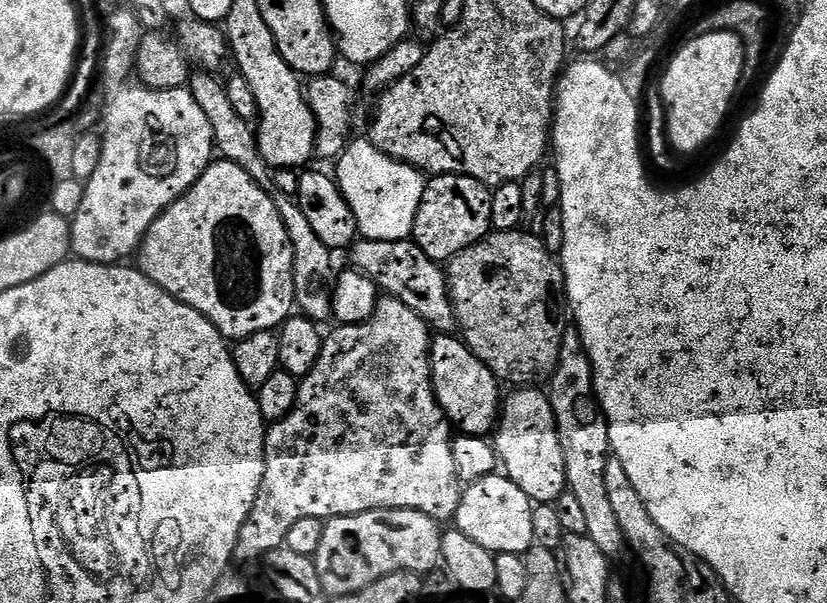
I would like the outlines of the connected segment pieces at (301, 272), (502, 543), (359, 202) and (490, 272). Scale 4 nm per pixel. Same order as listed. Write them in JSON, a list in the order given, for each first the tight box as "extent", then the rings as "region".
[{"extent":[274,191,336,324],"region":[[[277,191],[274,199],[278,214],[286,226],[286,234],[292,243],[295,305],[307,318],[319,324],[325,323],[324,320],[329,321],[332,315],[332,286],[336,276],[336,270],[332,268],[333,249],[327,248],[322,242],[322,238],[318,238],[318,234],[314,234],[306,214],[302,214],[299,204],[291,195]]]},{"extent":[454,474,536,554],"region":[[[493,474],[461,491],[454,527],[494,554],[523,554],[536,544],[533,507],[533,500],[512,480],[503,474]]]},{"extent":[334,138,426,242],"region":[[[367,138],[354,140],[345,147],[335,161],[334,179],[339,184],[346,202],[350,202],[350,206],[354,210],[357,233],[365,240],[377,240],[378,242],[409,239],[414,230],[414,218],[418,214],[418,206],[422,202],[426,183],[425,173],[418,168],[410,167],[409,164],[403,164],[400,160],[382,154]]]},{"extent":[446,230,566,386],"region":[[[525,230],[514,232],[491,231],[483,236],[477,244],[471,244],[466,250],[462,250],[451,260],[447,261],[446,273],[448,275],[448,297],[452,299],[454,314],[456,315],[456,327],[468,349],[473,352],[496,375],[497,380],[508,386],[540,386],[551,380],[554,370],[558,366],[558,354],[562,346],[562,338],[566,331],[566,325],[560,321],[560,304],[565,303],[564,272],[560,269],[560,261],[544,246],[544,241],[539,235],[531,236]]]}]

